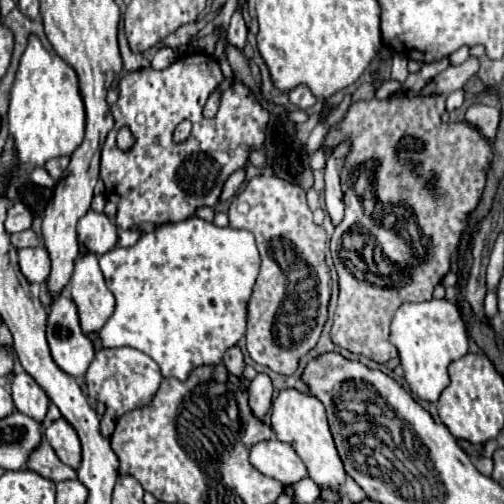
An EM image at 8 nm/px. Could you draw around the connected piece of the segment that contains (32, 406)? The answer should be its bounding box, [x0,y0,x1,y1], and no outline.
[12,372,50,422]

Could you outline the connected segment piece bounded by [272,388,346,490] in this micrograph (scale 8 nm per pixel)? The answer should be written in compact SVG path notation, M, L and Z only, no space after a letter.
M282 390L278 398L272 404L272 430L276 432L276 438L280 442L290 444L300 460L304 462L308 476L320 486L320 488L340 488L346 482L346 472L342 466L342 460L336 452L328 422L326 422L326 412L324 406L320 404L318 398L310 394L300 394L298 390Z

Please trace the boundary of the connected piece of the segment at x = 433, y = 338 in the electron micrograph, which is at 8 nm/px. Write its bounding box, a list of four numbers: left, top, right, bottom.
[390,300,468,402]

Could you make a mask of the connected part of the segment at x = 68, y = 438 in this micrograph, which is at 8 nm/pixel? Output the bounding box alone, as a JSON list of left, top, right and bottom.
[44,418,80,470]

